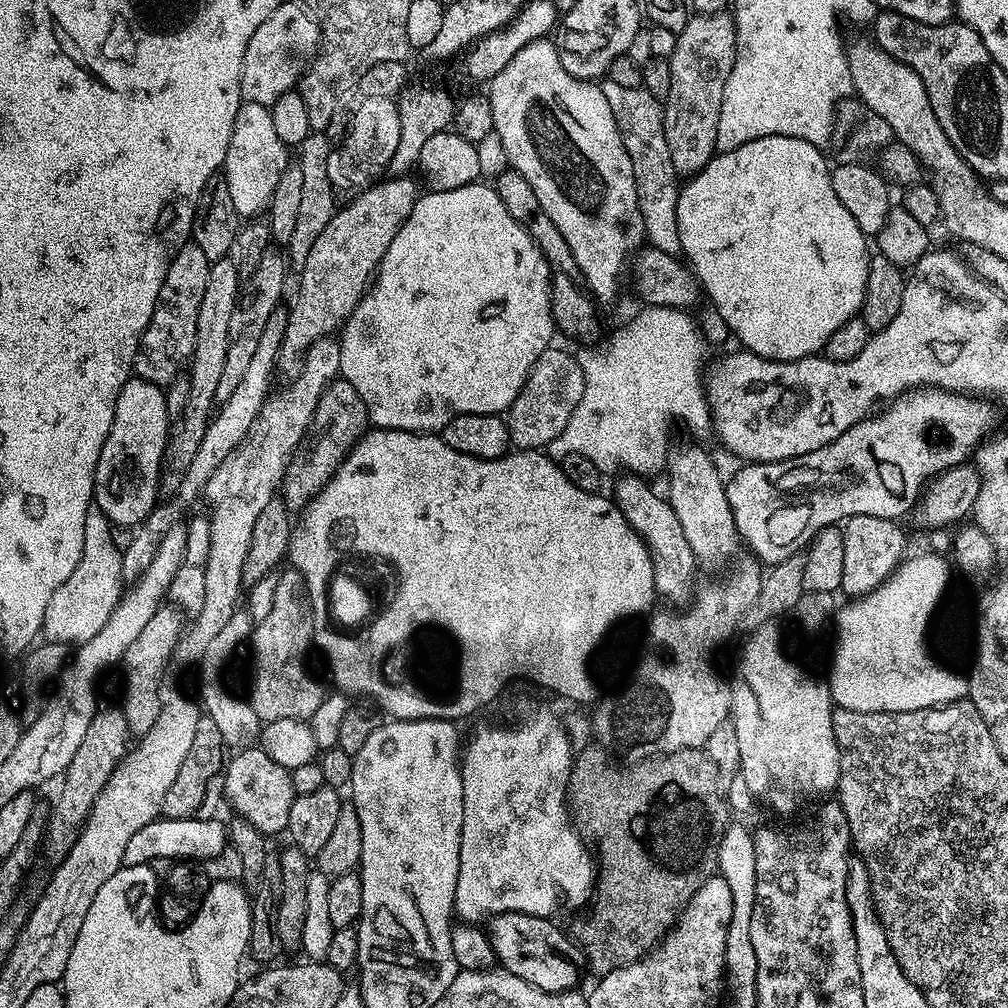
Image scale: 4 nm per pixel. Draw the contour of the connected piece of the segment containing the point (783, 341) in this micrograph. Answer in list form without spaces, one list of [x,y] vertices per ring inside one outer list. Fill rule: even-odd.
[[[767,136],[754,138],[754,142],[746,142],[729,152],[717,151],[712,160],[701,172],[689,176],[683,181],[677,194],[677,222],[680,252],[687,261],[696,279],[700,282],[703,295],[712,299],[711,307],[731,328],[731,335],[740,339],[745,349],[764,356],[768,360],[801,360],[807,356],[815,356],[823,349],[824,344],[846,322],[857,319],[860,307],[866,294],[866,274],[870,259],[870,244],[858,230],[858,222],[846,211],[846,206],[834,194],[830,164],[824,161],[825,153],[802,138],[789,136]]]

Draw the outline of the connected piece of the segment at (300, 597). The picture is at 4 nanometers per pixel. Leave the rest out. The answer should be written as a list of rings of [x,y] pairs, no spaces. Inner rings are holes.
[[[288,566],[284,573],[279,573],[274,586],[274,602],[270,614],[262,618],[255,625],[250,649],[252,648],[252,689],[246,692],[246,699],[252,703],[261,722],[277,720],[278,718],[298,718],[299,720],[311,721],[314,710],[322,706],[326,695],[323,688],[314,677],[308,673],[304,665],[304,651],[308,644],[313,643],[314,629],[312,626],[312,604],[308,601],[309,587],[304,582],[304,576],[298,569]]]

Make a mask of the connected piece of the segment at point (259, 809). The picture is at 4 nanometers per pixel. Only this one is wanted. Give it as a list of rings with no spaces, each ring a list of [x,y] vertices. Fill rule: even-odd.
[[[241,748],[228,761],[224,775],[224,800],[243,819],[249,820],[265,837],[272,838],[283,833],[290,822],[291,804],[297,794],[292,785],[292,773],[278,766],[264,753],[263,748]]]

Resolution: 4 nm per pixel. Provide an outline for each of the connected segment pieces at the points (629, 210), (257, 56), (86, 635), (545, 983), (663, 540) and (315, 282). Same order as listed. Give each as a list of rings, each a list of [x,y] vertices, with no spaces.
[[[517,58],[510,61],[487,85],[487,88],[489,88],[486,89],[486,95],[490,102],[490,110],[494,112],[492,131],[496,133],[498,138],[502,138],[502,147],[506,150],[506,158],[510,167],[518,174],[522,174],[522,178],[526,178],[526,182],[530,182],[530,186],[534,190],[534,195],[538,197],[538,203],[541,204],[542,210],[546,210],[547,216],[550,217],[550,222],[554,222],[554,226],[558,226],[558,230],[562,233],[562,238],[566,238],[566,246],[570,246],[570,254],[574,256],[574,262],[578,264],[578,270],[584,281],[584,286],[592,293],[593,300],[601,305],[608,304],[620,292],[620,275],[623,272],[625,275],[630,261],[640,251],[646,240],[642,210],[639,209],[638,190],[635,186],[634,171],[633,167],[630,166],[629,155],[626,154],[626,149],[622,146],[621,135],[618,134],[613,111],[610,110],[610,105],[606,102],[606,97],[599,83],[591,80],[578,80],[570,74],[566,74],[566,70],[558,58],[552,58],[552,60],[524,59]]]
[[[282,2],[250,38],[246,54],[242,58],[242,78],[240,95],[249,104],[271,106],[282,94],[293,91],[299,85],[305,72],[312,67],[317,52],[320,51],[320,25],[312,13],[299,2]]]
[[[89,510],[86,514],[86,526],[82,538],[82,558],[74,566],[74,574],[54,590],[46,606],[42,636],[45,641],[54,644],[79,646],[85,644],[102,626],[106,618],[116,609],[116,603],[122,595],[122,548],[112,537],[114,525],[98,510]]]
[[[503,912],[487,921],[486,933],[499,967],[543,992],[571,992],[579,985],[584,956],[571,935],[552,923],[556,922],[542,916]]]
[[[631,474],[621,475],[620,478],[616,484],[614,499],[618,510],[622,510],[626,522],[640,535],[648,548],[648,553],[652,556],[657,597],[665,596],[672,603],[669,605],[680,610],[687,609],[698,588],[698,583],[696,584],[698,565],[694,558],[694,550],[690,550],[690,542],[678,522],[678,514],[674,514],[674,510],[663,495],[655,496],[652,493],[652,488],[648,485],[651,483],[647,479]]]
[[[396,174],[391,178],[393,180],[381,179],[372,187],[355,193],[349,199],[352,201],[345,208],[344,205],[337,207],[330,222],[326,222],[326,230],[322,230],[322,234],[318,234],[318,239],[314,241],[314,247],[311,248],[303,268],[298,272],[300,289],[296,292],[296,301],[288,308],[288,325],[278,361],[281,373],[283,371],[288,372],[287,374],[299,372],[302,357],[308,351],[308,347],[327,336],[336,336],[343,329],[352,311],[358,306],[364,293],[368,291],[394,234],[398,234],[402,222],[406,222],[410,210],[418,199],[415,182],[408,180],[412,178],[404,174]]]

